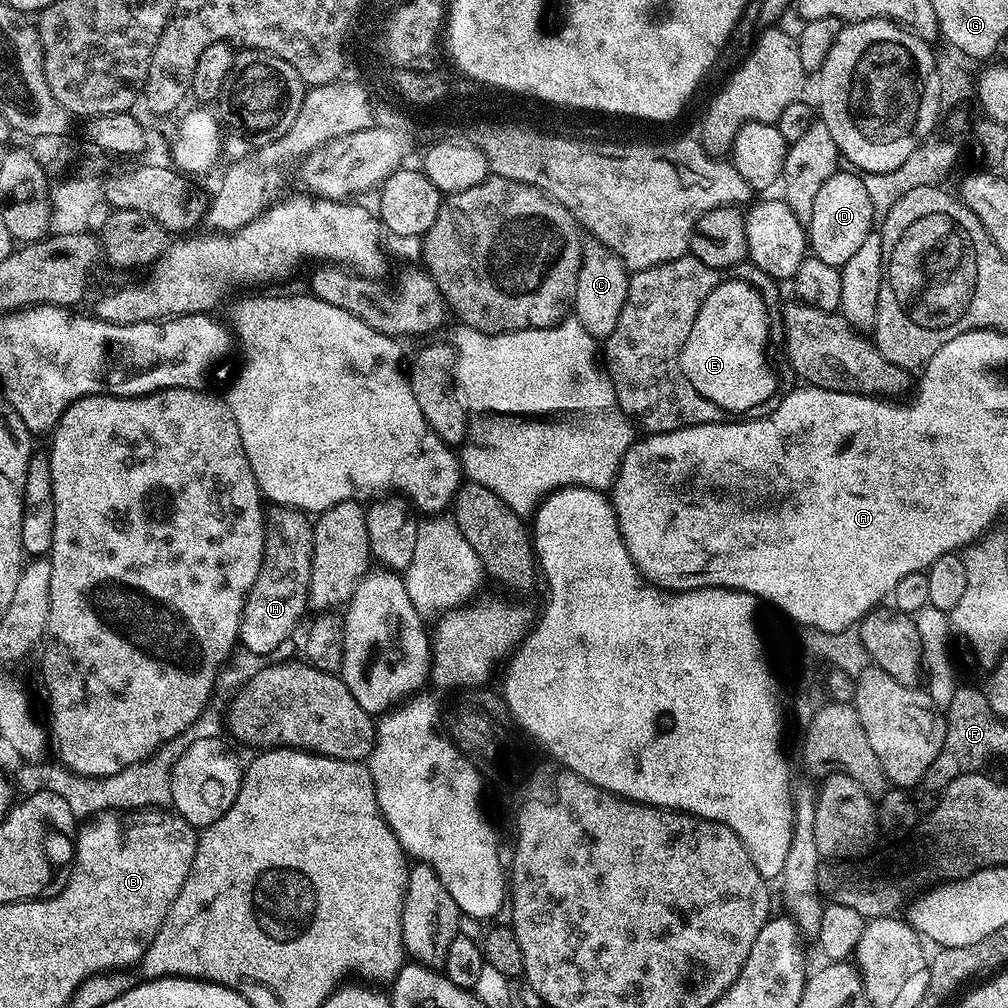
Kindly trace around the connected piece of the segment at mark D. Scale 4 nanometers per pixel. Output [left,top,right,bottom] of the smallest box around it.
[806,170,874,268]

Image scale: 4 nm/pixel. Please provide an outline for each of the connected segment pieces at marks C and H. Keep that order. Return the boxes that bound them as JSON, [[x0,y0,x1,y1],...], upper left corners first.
[[574,240,630,338],[239,506,312,656]]

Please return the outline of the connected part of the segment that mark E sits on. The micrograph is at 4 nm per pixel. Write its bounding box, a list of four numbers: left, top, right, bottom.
[680,279,777,416]

